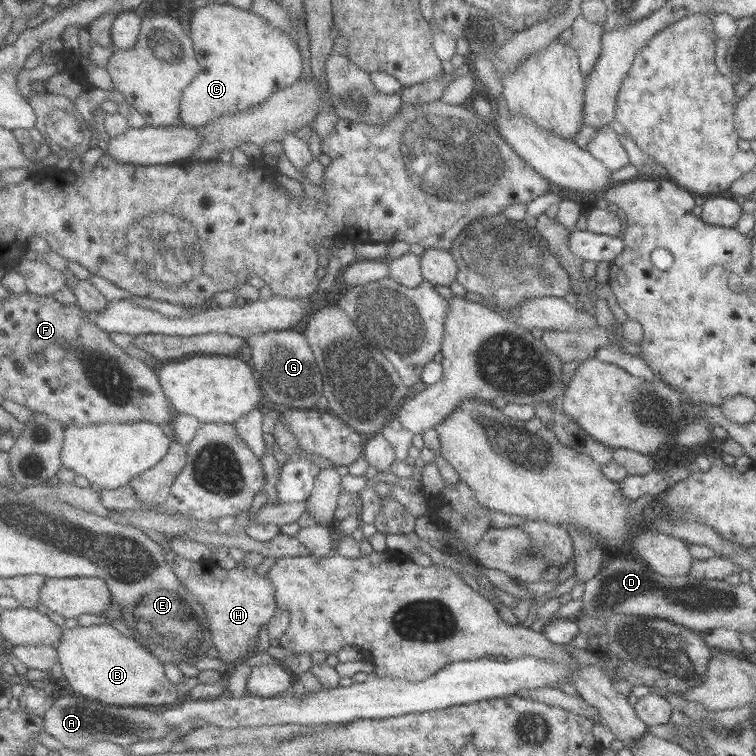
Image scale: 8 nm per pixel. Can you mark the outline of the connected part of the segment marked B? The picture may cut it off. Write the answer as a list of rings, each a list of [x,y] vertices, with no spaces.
[[[95,624],[64,629],[61,642],[57,645],[57,659],[61,664],[62,681],[76,694],[90,699],[104,702],[108,705],[121,705],[124,707],[138,707],[151,705],[172,706],[181,701],[180,692],[176,684],[165,676],[164,663],[146,646],[141,646],[136,638],[124,636],[111,624]]]

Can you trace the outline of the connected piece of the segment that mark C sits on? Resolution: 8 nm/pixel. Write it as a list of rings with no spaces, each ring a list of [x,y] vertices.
[[[203,1],[194,6],[191,15],[194,49],[197,51],[201,72],[193,79],[193,84],[185,90],[180,104],[182,122],[192,127],[204,126],[228,114],[249,110],[265,102],[273,93],[283,90],[301,80],[303,56],[297,49],[296,40],[275,27],[261,16],[233,6],[227,2],[216,4]]]

